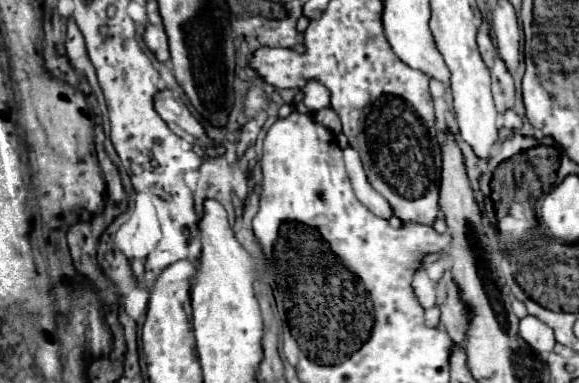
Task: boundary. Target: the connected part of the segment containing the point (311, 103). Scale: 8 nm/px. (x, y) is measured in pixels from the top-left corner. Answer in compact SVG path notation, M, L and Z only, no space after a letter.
M310 80L304 86L304 94L306 94L304 96L304 104L310 110L322 110L322 108L330 106L330 92L320 80Z

